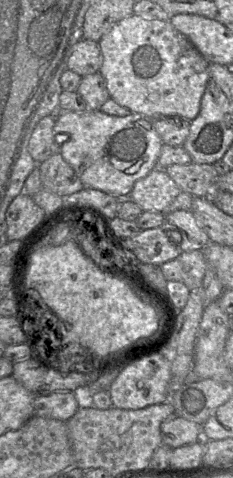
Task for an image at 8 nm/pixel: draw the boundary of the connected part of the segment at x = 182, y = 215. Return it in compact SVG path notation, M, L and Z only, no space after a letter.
M177 210L165 216L165 222L160 228L178 230L182 236L180 245L182 252L204 250L210 240L205 231L198 225L190 210Z

